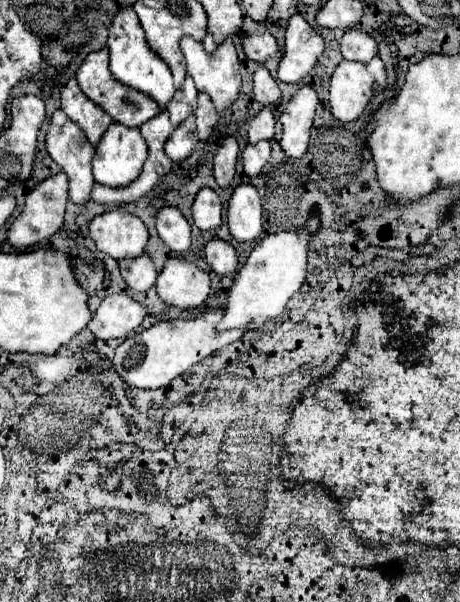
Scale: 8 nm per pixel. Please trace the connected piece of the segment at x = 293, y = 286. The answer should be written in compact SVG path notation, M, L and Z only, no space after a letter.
M316 212L308 216L308 220L298 226L292 232L274 232L264 236L260 242L256 242L254 250L246 258L244 266L234 278L234 284L230 288L228 296L228 308L226 316L220 320L218 330L230 330L238 326L260 328L266 324L266 320L276 318L286 308L286 302L294 292L298 292L306 280L306 266L308 266L308 246L312 236L320 228L320 218Z

